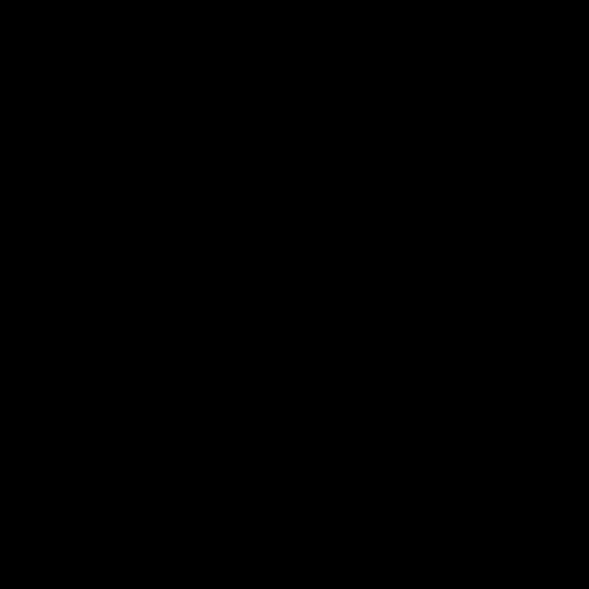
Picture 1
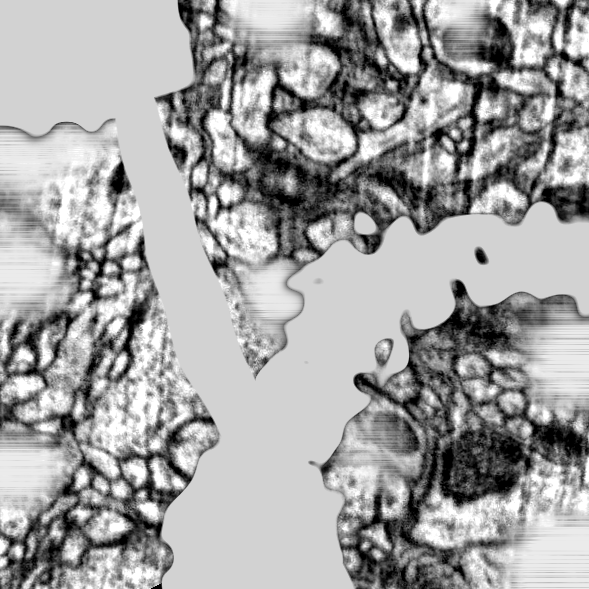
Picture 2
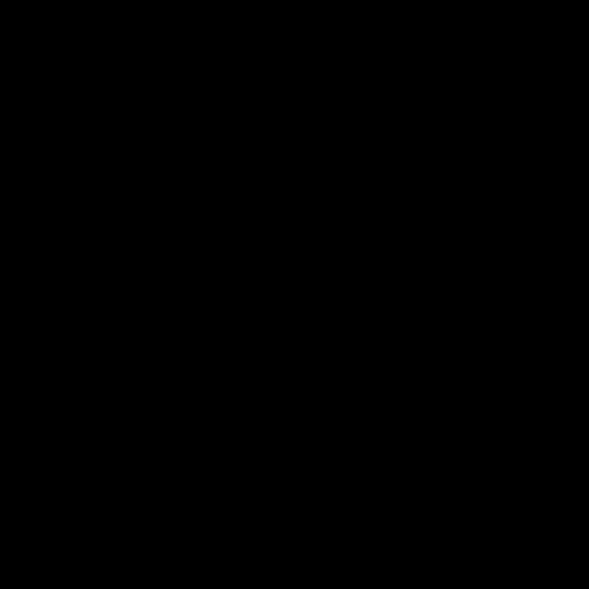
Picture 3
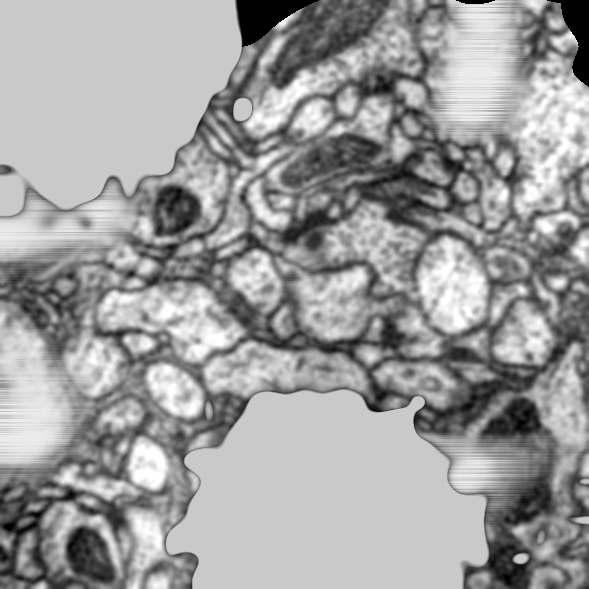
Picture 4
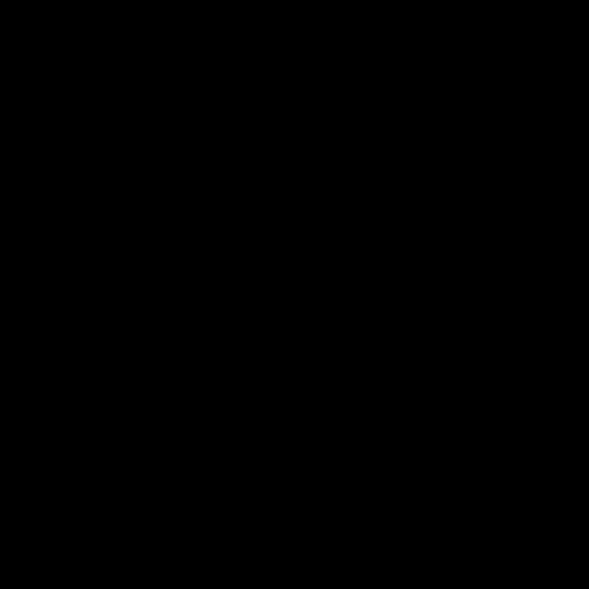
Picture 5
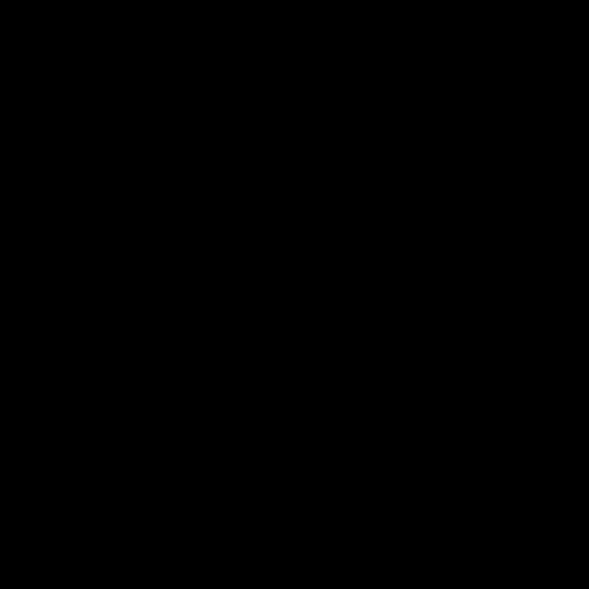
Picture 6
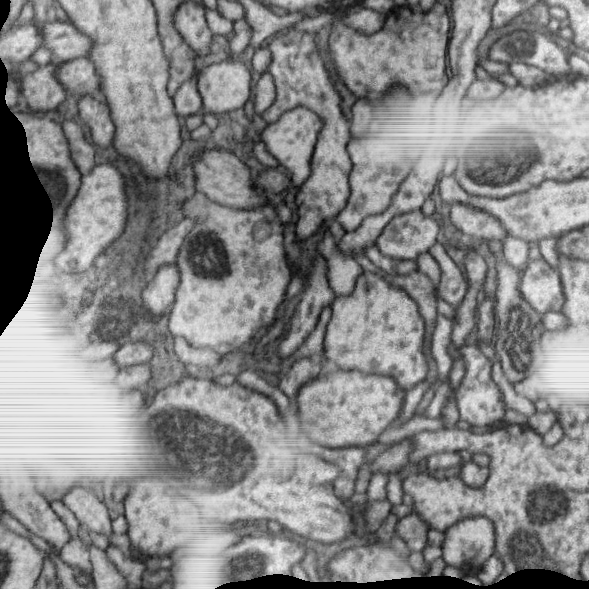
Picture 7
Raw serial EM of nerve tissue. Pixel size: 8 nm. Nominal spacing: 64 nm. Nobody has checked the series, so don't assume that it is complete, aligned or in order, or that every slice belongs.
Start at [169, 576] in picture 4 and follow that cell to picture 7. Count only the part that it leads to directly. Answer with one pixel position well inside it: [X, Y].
[79, 75]

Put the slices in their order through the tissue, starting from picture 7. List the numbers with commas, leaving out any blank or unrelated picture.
7, 4, 2

